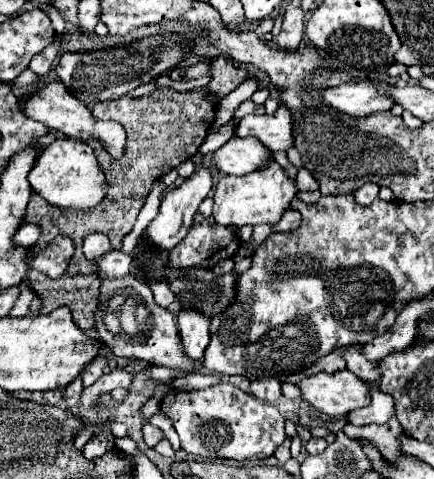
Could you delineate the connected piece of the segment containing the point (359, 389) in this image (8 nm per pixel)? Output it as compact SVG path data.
M352 372L314 374L298 382L302 400L326 416L346 416L348 412L370 404L368 386Z

